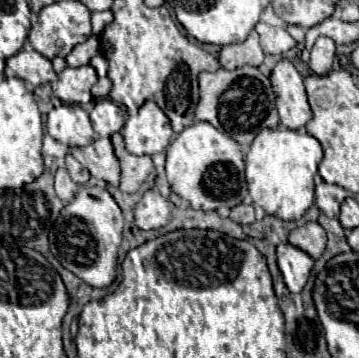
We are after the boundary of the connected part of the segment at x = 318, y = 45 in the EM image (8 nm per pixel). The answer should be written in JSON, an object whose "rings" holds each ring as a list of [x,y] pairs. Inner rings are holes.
{"rings":[[[319,37],[311,49],[309,67],[313,69],[313,73],[323,75],[331,71],[333,59],[335,59],[335,43],[329,37]]]}

